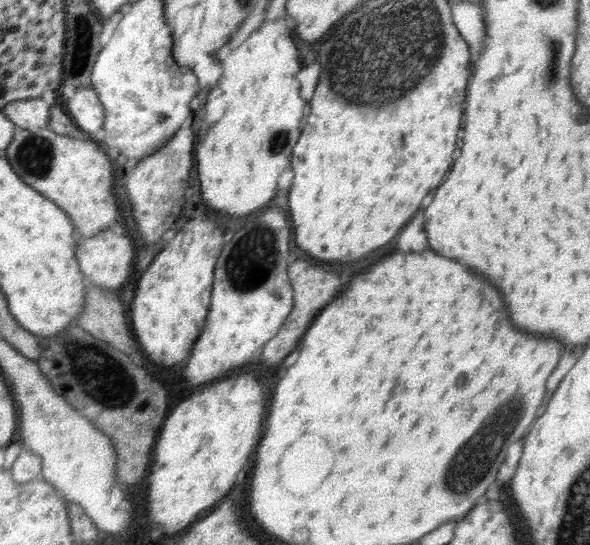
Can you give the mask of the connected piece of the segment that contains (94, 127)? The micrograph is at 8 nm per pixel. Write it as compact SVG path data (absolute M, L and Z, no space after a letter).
M81 88L81 90L77 90L77 94L69 98L67 106L79 128L95 134L95 136L100 135L101 126L105 122L105 110L98 100L95 89Z

